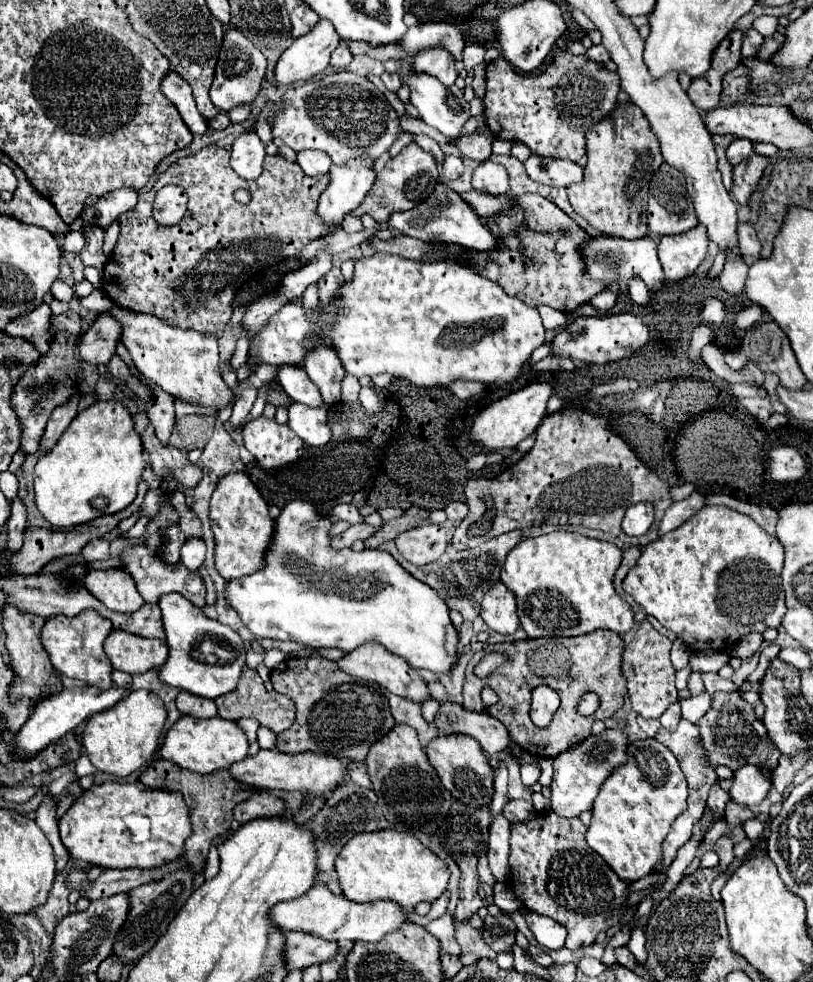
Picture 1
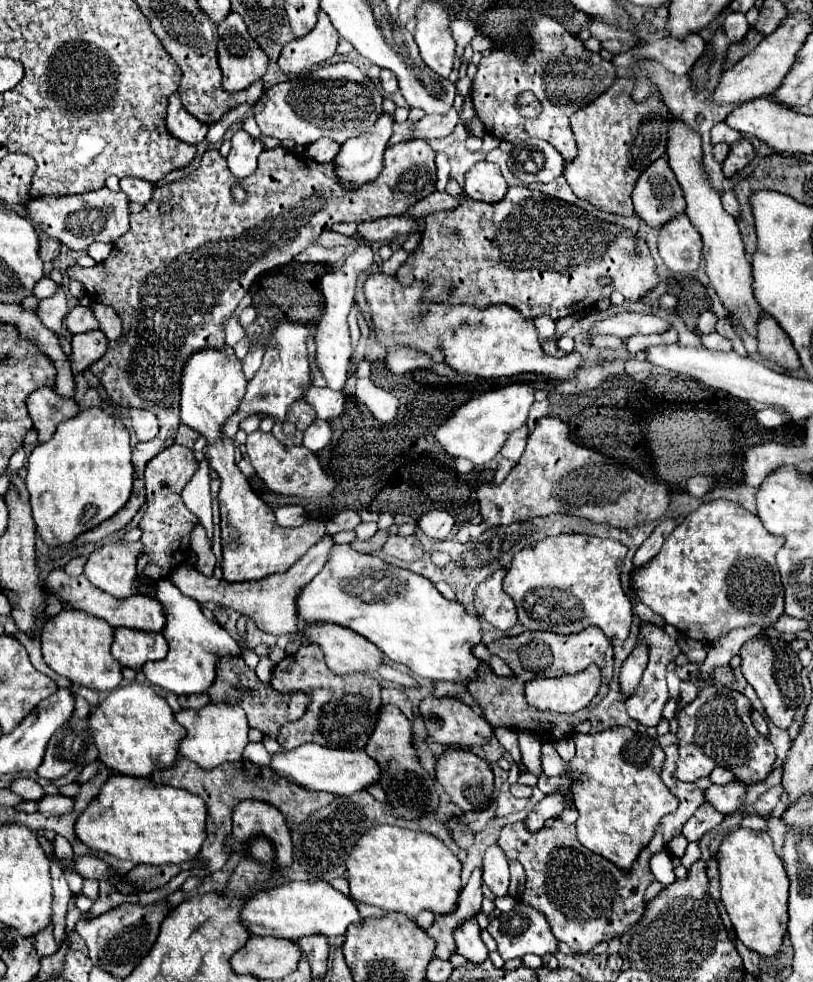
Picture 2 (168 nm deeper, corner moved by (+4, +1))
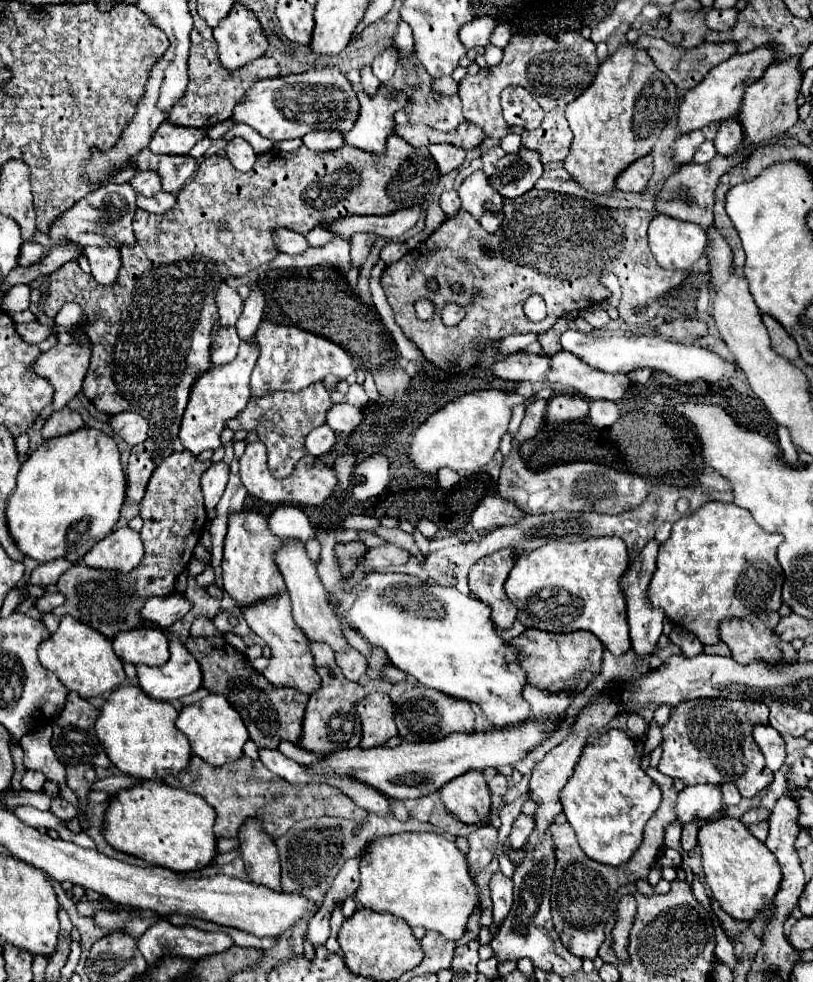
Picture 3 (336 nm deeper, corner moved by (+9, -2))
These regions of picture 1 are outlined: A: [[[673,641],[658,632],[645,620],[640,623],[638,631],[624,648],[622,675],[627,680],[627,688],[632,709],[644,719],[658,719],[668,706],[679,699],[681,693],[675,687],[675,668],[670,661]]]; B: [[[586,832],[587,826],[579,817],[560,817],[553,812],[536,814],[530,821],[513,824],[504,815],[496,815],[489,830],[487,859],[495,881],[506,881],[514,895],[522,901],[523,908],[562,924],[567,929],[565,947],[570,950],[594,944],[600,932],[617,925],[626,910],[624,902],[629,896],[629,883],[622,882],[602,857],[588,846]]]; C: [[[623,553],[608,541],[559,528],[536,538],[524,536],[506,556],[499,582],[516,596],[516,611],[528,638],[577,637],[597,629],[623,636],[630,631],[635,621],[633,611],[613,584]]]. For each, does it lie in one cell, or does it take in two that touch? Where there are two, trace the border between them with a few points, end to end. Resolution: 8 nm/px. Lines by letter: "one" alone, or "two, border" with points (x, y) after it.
A: one
B: two, border (511, 824), (507, 859), (509, 871), (506, 880)
C: one

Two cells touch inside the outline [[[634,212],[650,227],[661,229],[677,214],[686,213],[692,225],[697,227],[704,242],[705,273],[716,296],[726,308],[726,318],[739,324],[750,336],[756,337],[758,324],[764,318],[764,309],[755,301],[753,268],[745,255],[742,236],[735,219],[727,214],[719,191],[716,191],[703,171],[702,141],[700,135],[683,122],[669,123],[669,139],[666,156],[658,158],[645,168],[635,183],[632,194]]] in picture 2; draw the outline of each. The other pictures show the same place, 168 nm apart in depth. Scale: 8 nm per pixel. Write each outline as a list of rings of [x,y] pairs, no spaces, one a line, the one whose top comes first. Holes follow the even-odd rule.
[[[683,122],[669,123],[667,162],[678,179],[686,200],[685,213],[692,225],[697,227],[704,242],[705,273],[716,296],[726,308],[726,318],[739,324],[750,336],[756,337],[758,324],[764,318],[764,309],[755,301],[753,290],[753,268],[749,256],[745,255],[742,236],[735,219],[727,214],[719,191],[716,191],[703,171],[702,141],[700,135],[690,130]]]
[[[663,156],[645,168],[632,194],[634,212],[650,227],[661,229],[677,214],[685,213],[686,200],[678,179]]]

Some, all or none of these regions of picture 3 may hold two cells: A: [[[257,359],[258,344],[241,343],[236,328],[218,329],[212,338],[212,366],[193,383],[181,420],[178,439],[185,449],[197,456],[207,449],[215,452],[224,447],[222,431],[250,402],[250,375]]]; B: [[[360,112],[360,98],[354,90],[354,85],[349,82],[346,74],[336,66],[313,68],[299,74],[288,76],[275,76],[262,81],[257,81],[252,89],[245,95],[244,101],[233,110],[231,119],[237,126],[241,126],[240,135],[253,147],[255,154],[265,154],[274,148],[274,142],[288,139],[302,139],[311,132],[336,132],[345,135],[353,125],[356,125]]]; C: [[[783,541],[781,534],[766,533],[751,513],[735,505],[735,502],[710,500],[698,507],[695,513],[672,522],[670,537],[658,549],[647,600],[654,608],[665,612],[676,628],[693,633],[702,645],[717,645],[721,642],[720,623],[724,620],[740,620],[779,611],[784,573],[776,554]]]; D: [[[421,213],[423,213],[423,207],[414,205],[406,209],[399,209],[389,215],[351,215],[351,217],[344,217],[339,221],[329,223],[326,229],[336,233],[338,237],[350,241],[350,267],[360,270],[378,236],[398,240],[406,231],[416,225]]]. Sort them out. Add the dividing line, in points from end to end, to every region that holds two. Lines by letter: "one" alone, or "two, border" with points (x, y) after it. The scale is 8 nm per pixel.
A: two, border (241, 343), (237, 347), (236, 355), (230, 361), (222, 364), (212, 364)
B: two, border (240, 125), (251, 126), (263, 136), (274, 141)
C: one
D: two, border (377, 236), (374, 233), (358, 231), (349, 240)

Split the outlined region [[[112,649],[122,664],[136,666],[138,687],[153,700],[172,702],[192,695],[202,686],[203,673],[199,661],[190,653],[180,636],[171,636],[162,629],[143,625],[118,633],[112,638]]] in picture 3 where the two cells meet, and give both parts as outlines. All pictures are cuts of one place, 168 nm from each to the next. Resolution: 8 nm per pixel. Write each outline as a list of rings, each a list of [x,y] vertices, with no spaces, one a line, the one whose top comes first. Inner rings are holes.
[[[143,625],[118,633],[112,638],[112,649],[122,664],[159,667],[170,657],[169,641],[166,631]]]
[[[172,634],[169,641],[170,657],[165,665],[136,666],[136,677],[138,687],[143,689],[145,694],[153,700],[172,702],[181,697],[192,695],[202,686],[203,673],[199,666],[199,661],[190,653],[180,636]]]

